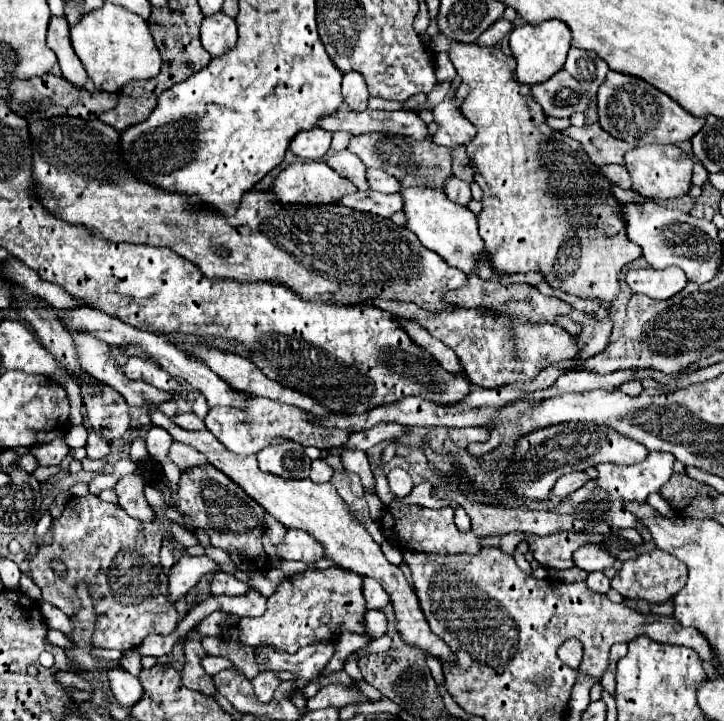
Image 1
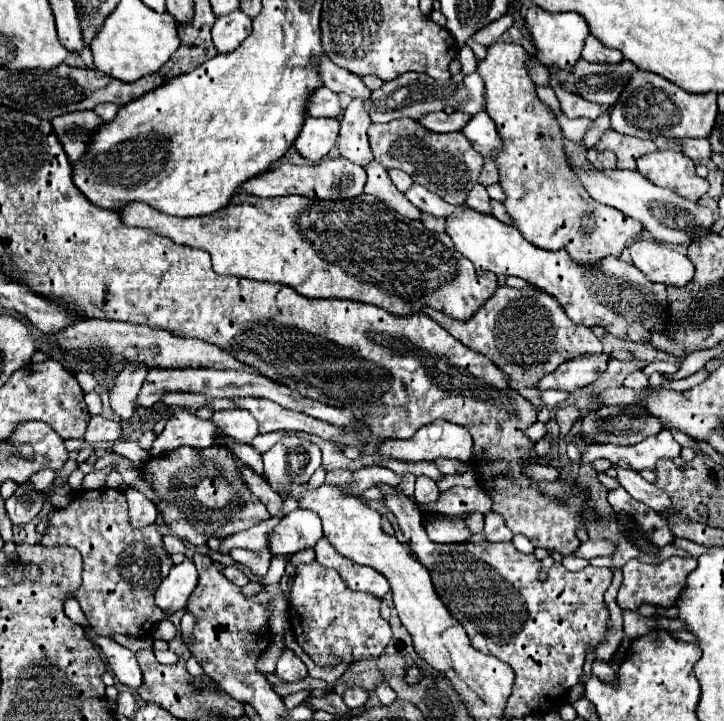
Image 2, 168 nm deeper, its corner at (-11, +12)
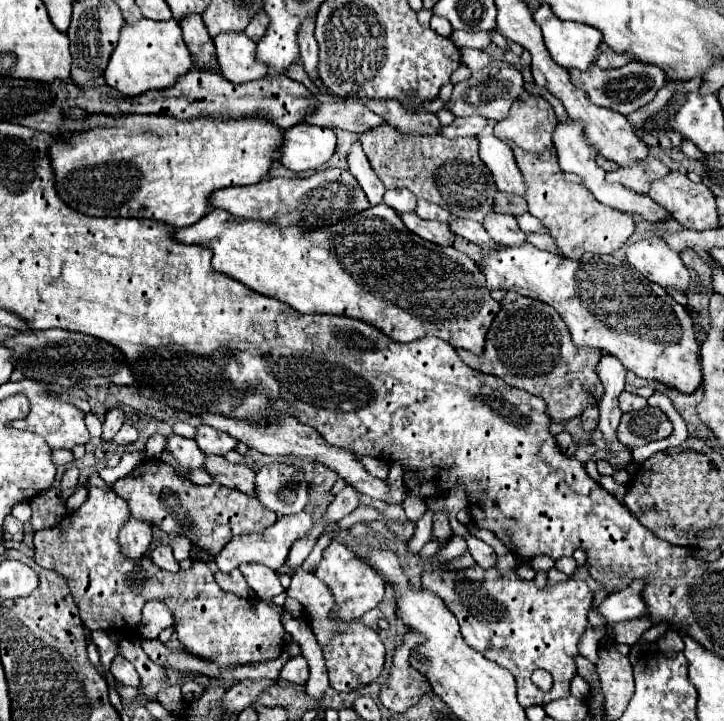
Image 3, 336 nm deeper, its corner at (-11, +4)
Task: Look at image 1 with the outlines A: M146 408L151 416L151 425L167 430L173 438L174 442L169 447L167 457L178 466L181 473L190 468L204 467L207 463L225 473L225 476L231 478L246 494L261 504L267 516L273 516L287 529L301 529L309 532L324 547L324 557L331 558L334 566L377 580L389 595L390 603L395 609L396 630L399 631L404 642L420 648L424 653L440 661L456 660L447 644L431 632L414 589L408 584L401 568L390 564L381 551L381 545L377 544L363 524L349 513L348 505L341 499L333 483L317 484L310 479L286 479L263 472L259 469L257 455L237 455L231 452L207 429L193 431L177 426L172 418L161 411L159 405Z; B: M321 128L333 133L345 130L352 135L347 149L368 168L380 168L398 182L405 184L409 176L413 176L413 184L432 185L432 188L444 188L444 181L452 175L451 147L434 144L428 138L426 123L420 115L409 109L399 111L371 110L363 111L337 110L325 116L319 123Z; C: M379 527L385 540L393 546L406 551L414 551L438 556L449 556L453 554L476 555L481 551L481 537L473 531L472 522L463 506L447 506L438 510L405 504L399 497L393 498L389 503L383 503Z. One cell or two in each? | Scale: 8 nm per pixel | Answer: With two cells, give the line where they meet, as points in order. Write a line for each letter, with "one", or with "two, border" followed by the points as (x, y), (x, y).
A: two, border (174, 441), (179, 441), (198, 449), (208, 462)
B: two, border (352, 135), (377, 131), (411, 135), (416, 139), (428, 138)
C: two, border (454, 507), (454, 523), (461, 530), (471, 529)

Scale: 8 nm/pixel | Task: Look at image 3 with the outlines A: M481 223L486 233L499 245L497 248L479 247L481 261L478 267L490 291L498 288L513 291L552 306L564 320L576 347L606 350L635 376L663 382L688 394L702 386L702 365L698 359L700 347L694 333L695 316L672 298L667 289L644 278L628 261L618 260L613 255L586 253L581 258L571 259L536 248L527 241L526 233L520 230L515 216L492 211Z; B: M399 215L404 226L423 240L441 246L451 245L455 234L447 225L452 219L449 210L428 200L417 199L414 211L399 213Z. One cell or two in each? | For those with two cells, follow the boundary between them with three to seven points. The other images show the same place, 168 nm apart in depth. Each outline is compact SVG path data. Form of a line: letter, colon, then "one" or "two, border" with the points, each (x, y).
A: two, border (527, 241), (519, 244), (499, 245)
B: two, border (413, 211), (424, 219), (442, 221), (446, 225)

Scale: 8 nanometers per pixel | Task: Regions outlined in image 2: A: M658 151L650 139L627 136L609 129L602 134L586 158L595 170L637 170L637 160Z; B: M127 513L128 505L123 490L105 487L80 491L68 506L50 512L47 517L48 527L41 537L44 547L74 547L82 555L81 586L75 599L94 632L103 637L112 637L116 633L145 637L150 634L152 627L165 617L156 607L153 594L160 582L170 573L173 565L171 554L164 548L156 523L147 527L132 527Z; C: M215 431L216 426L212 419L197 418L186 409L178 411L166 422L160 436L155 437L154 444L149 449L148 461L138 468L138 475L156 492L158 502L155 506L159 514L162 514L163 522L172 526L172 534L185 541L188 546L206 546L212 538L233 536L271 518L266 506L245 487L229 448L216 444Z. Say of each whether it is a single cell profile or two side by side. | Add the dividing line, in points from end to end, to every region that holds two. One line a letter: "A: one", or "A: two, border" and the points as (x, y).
A: two, border (594, 148), (610, 150), (616, 157), (615, 166), (617, 168)
B: one
C: two, border (215, 444), (202, 449), (182, 445), (170, 453), (150, 456)

